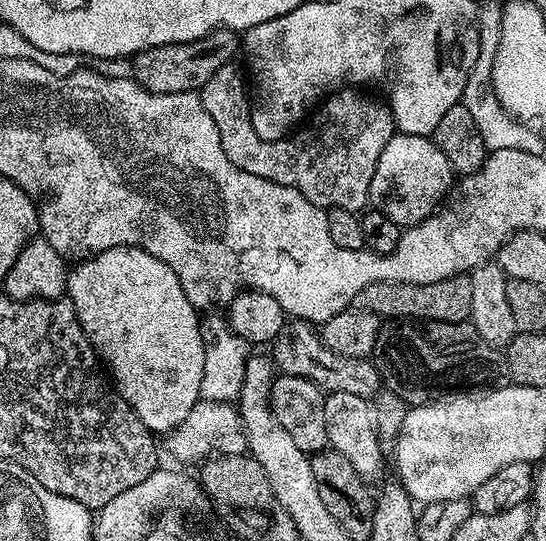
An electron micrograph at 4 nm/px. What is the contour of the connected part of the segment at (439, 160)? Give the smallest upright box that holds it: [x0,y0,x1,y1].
[369,132,454,227]

